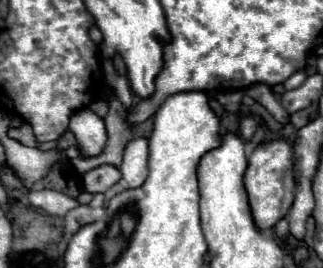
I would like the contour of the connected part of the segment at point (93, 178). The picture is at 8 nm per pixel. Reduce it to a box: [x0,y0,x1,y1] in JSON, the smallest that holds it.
[82,165,120,193]

